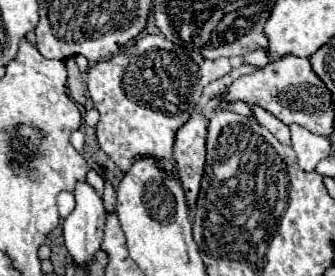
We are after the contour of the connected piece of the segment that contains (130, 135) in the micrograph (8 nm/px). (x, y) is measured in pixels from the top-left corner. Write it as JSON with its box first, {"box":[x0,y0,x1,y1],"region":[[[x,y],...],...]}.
{"box":[87,34,231,178],"region":[[[147,34],[135,40],[131,48],[125,52],[113,56],[111,60],[97,62],[93,68],[89,68],[87,76],[87,86],[89,86],[89,96],[93,100],[93,106],[101,112],[101,120],[95,126],[97,132],[97,142],[101,150],[121,168],[121,172],[129,172],[131,164],[137,158],[155,158],[157,168],[163,172],[173,174],[179,178],[177,164],[173,158],[173,142],[175,142],[175,132],[191,118],[193,108],[199,102],[199,96],[203,88],[231,72],[231,62],[229,58],[219,58],[219,60],[207,60],[199,52],[187,52],[167,40],[163,34]]]}

